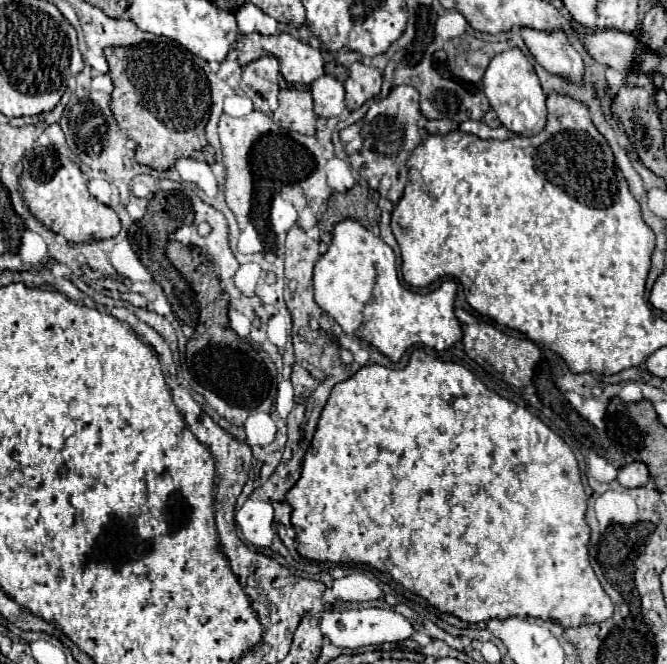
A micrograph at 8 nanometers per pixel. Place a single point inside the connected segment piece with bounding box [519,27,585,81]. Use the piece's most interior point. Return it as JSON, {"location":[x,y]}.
{"location":[551,49]}

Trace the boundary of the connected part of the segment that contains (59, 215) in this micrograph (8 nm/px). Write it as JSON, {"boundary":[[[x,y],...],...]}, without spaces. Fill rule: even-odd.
{"boundary":[[[35,147],[31,155],[23,159],[23,173],[19,185],[33,217],[39,219],[53,233],[63,235],[69,243],[111,239],[121,231],[117,213],[111,207],[99,203],[87,191],[87,181],[77,163],[59,155],[53,147]]]}

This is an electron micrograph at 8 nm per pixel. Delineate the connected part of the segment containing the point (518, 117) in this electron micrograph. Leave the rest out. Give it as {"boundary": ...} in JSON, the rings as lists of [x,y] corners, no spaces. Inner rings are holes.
{"boundary":[[[517,47],[497,53],[483,75],[483,87],[485,95],[495,109],[499,121],[511,129],[513,133],[523,133],[523,135],[537,135],[547,121],[547,109],[545,109],[545,95],[539,85],[539,77],[525,57],[525,53]]]}

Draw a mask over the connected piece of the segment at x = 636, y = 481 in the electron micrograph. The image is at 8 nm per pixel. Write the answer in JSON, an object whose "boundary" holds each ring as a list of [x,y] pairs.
{"boundary":[[[639,461],[627,463],[625,467],[619,469],[617,481],[619,481],[623,487],[627,487],[627,489],[643,487],[643,485],[649,481],[649,469],[647,469],[645,463],[639,463]]]}

